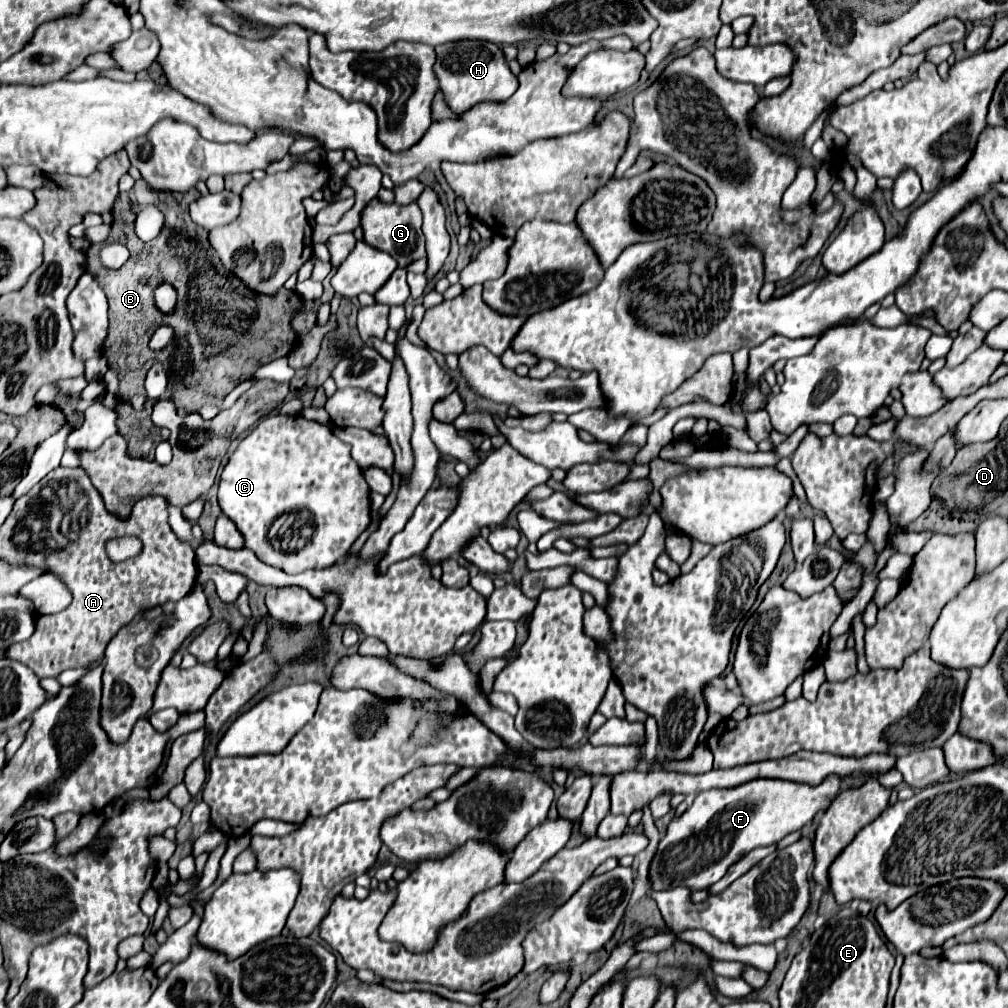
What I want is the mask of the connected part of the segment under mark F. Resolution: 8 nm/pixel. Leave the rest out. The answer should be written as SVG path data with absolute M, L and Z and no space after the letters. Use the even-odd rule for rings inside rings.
M897 768L891 772L851 776L851 780L839 780L831 776L823 784L799 784L789 780L749 780L747 784L735 788L715 788L711 792L701 792L689 810L673 818L667 834L661 838L655 858L651 862L651 880L655 890L665 890L673 886L687 886L691 890L705 890L717 880L721 880L731 864L743 858L753 848L771 846L783 840L787 834L801 830L819 812L825 812L841 788L859 788L869 778L877 778L885 788L895 788L903 782ZM679 872L679 884L673 876ZM659 876L659 884L657 878ZM669 876L673 876L669 880Z

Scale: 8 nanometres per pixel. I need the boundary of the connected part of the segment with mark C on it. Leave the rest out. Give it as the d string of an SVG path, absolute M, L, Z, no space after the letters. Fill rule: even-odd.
M269 416L259 422L241 440L219 482L219 506L231 518L245 538L245 548L253 550L259 560L287 574L301 574L311 568L329 568L343 560L357 536L369 526L369 486L363 480L359 464L351 460L351 448L343 444L331 428L295 416Z

